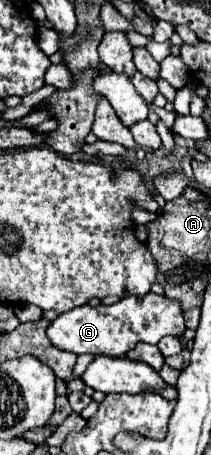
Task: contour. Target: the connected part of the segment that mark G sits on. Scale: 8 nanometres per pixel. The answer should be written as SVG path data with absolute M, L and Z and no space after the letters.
M149 292L141 300L137 300L135 296L127 296L111 306L99 304L91 308L89 304L83 304L71 312L57 316L47 328L49 340L59 350L73 354L107 354L107 356L125 356L125 352L135 348L135 344L139 342L157 344L163 336L181 338L183 332L185 322L181 304L163 294L153 292Z

